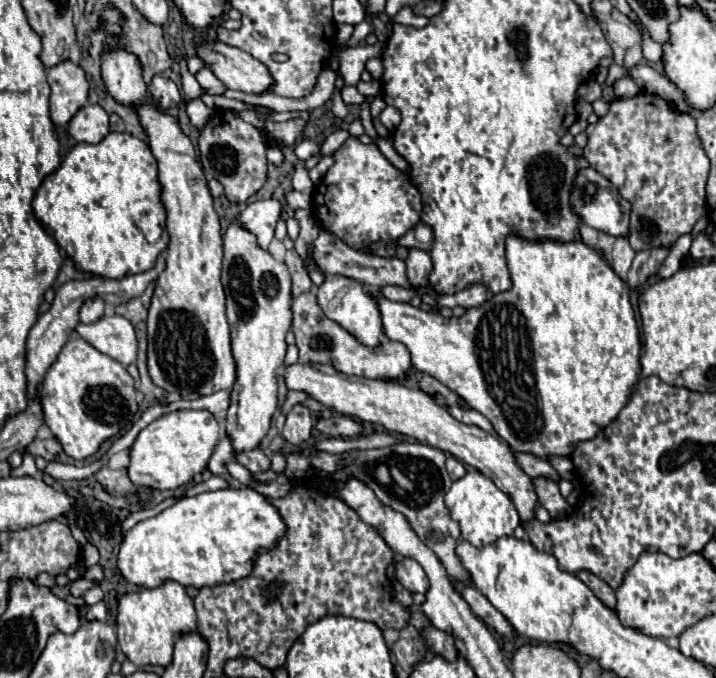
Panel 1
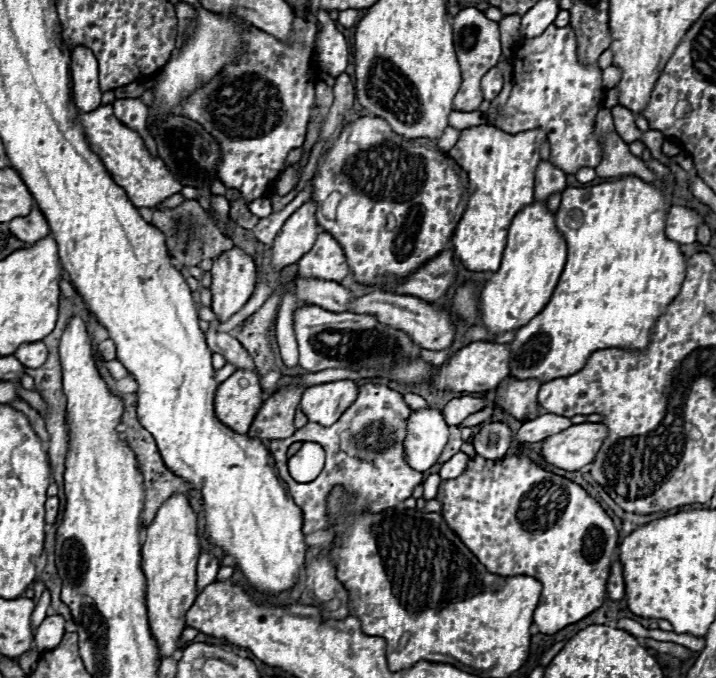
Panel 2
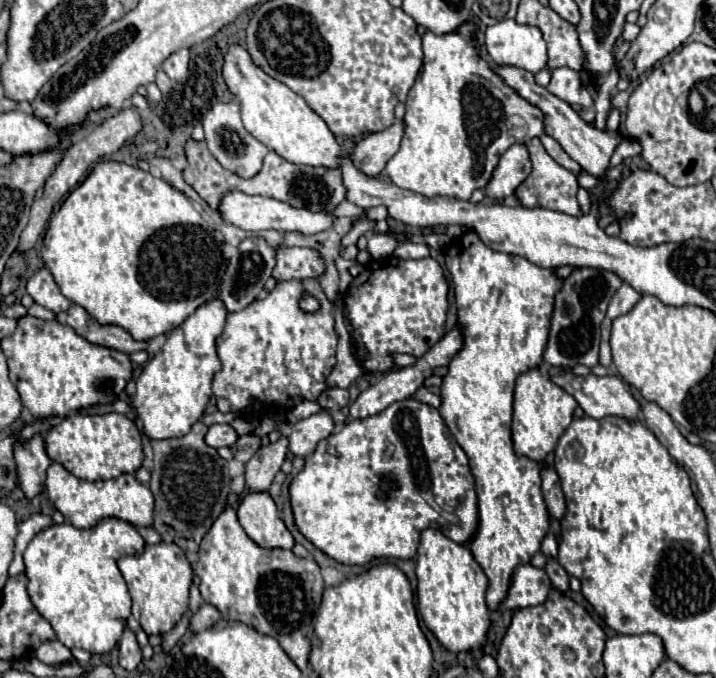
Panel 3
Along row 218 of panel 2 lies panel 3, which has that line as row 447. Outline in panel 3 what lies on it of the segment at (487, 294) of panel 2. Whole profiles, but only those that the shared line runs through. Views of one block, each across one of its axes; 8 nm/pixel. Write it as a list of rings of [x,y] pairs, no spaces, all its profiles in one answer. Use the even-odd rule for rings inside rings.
[[[538,370],[524,372],[514,390],[514,418],[512,418],[512,442],[518,456],[526,456],[534,462],[542,462],[554,448],[558,438],[564,434],[572,422],[572,412],[576,400],[550,382],[548,376],[542,376]]]

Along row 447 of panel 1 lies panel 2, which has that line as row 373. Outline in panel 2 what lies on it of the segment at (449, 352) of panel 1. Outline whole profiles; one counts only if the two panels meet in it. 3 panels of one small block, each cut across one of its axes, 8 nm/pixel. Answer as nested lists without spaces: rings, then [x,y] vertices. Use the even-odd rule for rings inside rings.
[[[622,176],[616,182],[606,182],[606,184],[598,184],[592,188],[568,186],[562,192],[562,210],[558,208],[558,212],[556,212],[556,226],[568,242],[568,262],[566,262],[566,268],[558,280],[558,286],[556,286],[550,302],[544,306],[544,310],[540,314],[536,314],[536,318],[532,318],[528,324],[514,330],[514,340],[510,342],[512,356],[516,358],[510,362],[512,378],[516,378],[516,380],[534,378],[540,384],[544,384],[544,382],[556,380],[560,376],[572,376],[572,374],[580,372],[586,366],[592,352],[596,352],[596,350],[606,350],[608,346],[624,346],[628,350],[642,350],[644,346],[648,346],[650,336],[652,336],[652,326],[656,324],[656,318],[660,318],[660,314],[664,314],[664,306],[668,306],[668,302],[672,302],[672,298],[676,298],[676,294],[680,292],[680,284],[684,280],[684,270],[686,270],[684,256],[680,252],[680,244],[676,244],[664,236],[664,216],[666,216],[664,208],[666,208],[666,192],[656,188],[654,184],[642,182],[638,176]]]

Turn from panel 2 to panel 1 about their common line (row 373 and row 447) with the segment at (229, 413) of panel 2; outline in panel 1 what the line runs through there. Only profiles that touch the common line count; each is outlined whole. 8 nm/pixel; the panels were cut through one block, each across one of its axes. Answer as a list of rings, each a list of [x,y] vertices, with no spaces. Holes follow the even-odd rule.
[[[234,220],[230,222],[226,234],[224,234],[224,270],[222,270],[222,286],[224,286],[224,292],[226,292],[226,314],[228,314],[228,324],[230,324],[230,334],[232,334],[232,354],[236,358],[236,372],[238,372],[238,378],[236,378],[236,384],[232,388],[232,402],[230,402],[230,408],[228,408],[228,428],[226,428],[226,434],[232,438],[232,444],[234,444],[234,452],[236,450],[252,450],[260,444],[260,440],[266,436],[268,428],[270,428],[270,420],[272,420],[272,414],[276,410],[276,404],[278,404],[278,398],[276,398],[276,392],[278,392],[278,384],[276,384],[276,374],[274,370],[278,370],[284,362],[284,354],[286,354],[286,332],[290,330],[292,326],[292,280],[290,280],[290,272],[288,272],[288,266],[284,262],[278,262],[274,260],[274,256],[260,248],[258,242],[256,242],[256,236],[246,230],[240,220]]]

